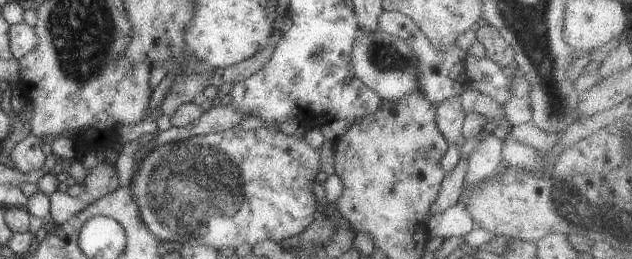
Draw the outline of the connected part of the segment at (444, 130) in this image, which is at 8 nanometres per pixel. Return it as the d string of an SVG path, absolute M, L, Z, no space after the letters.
M459 97L446 99L437 108L438 130L449 145L456 145L458 149L466 142L461 133L465 115L466 113L461 109Z

